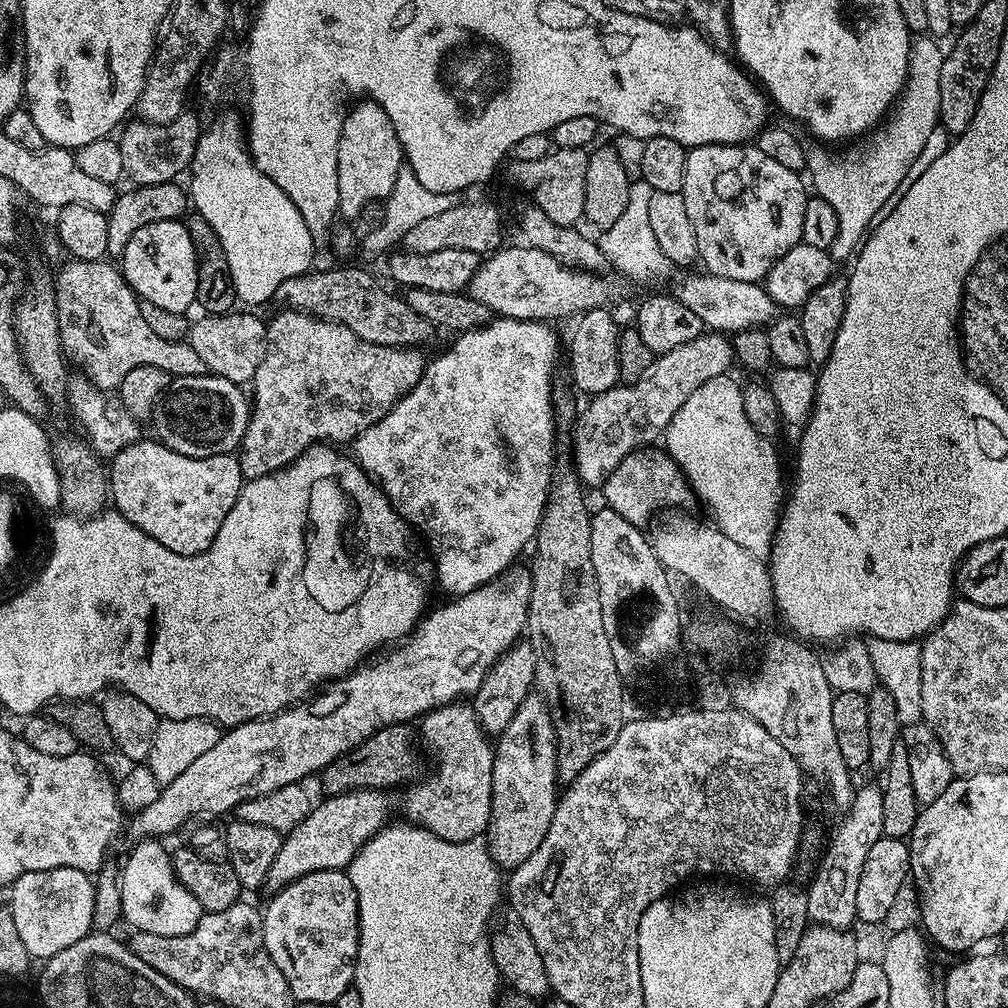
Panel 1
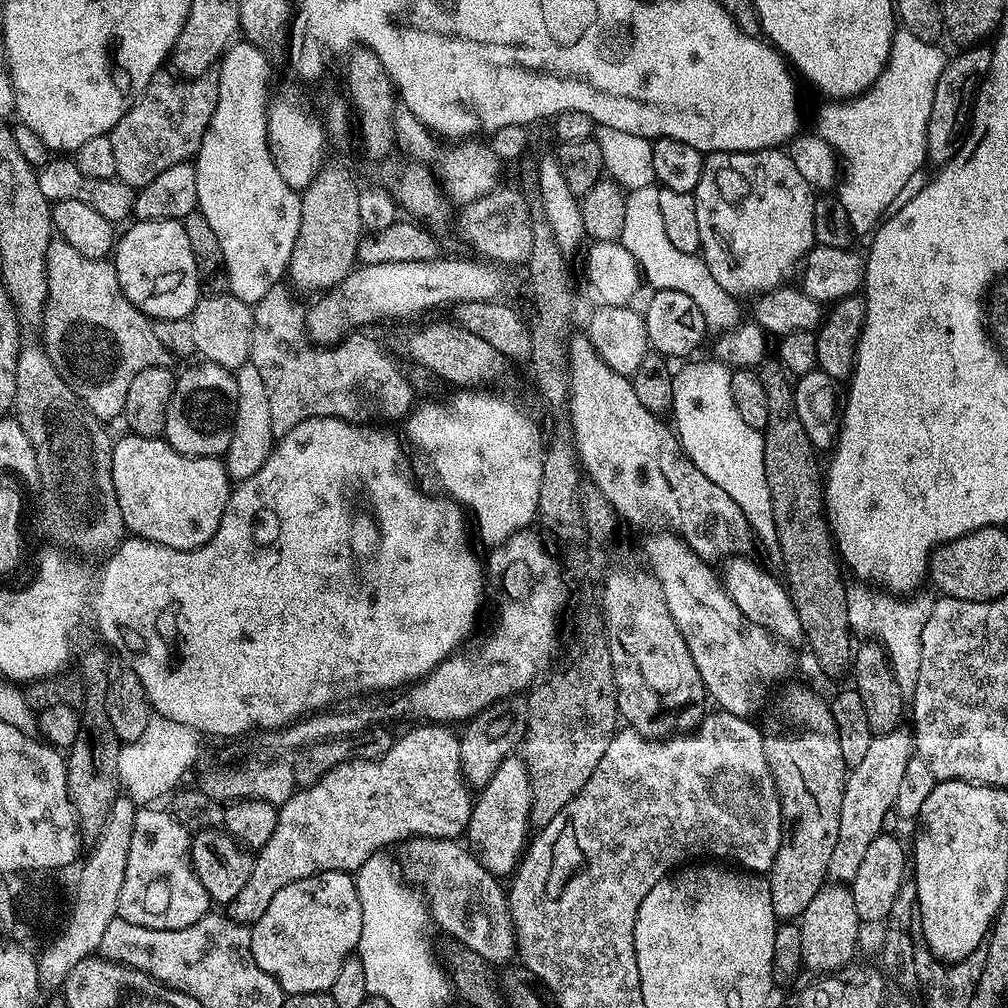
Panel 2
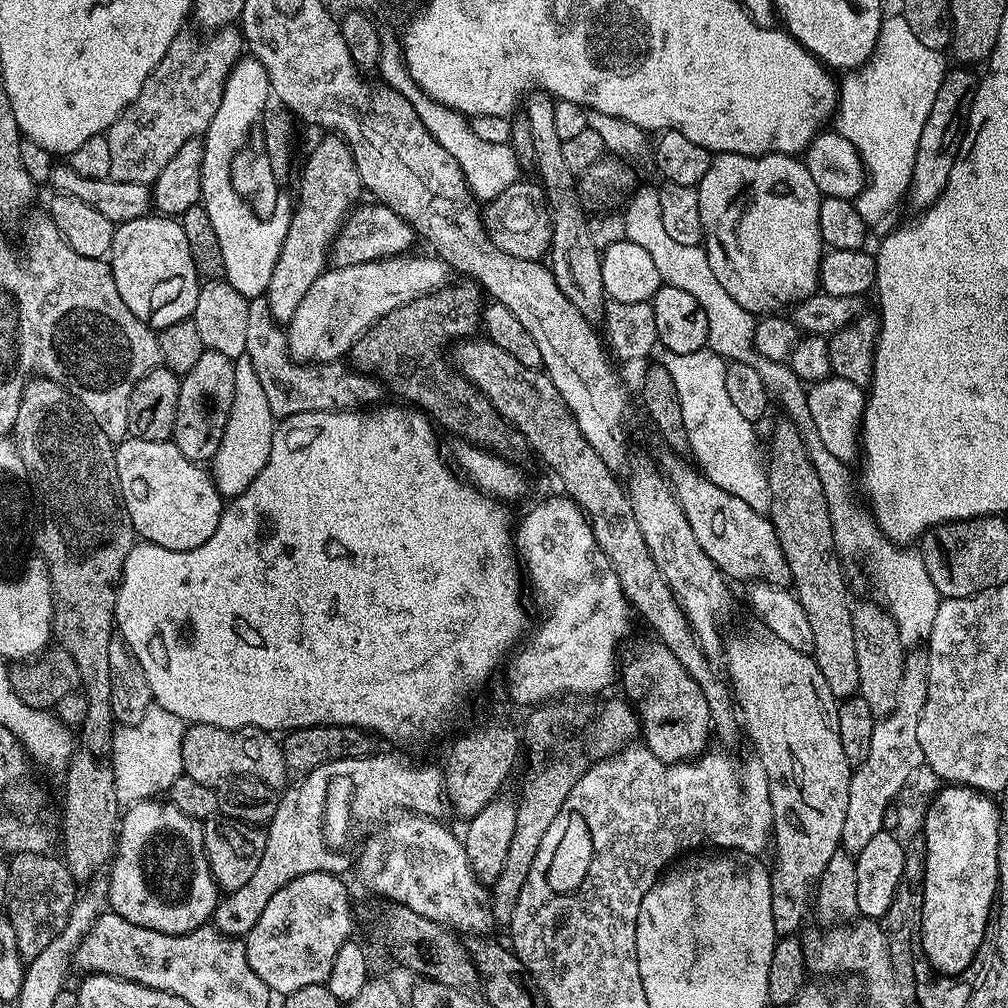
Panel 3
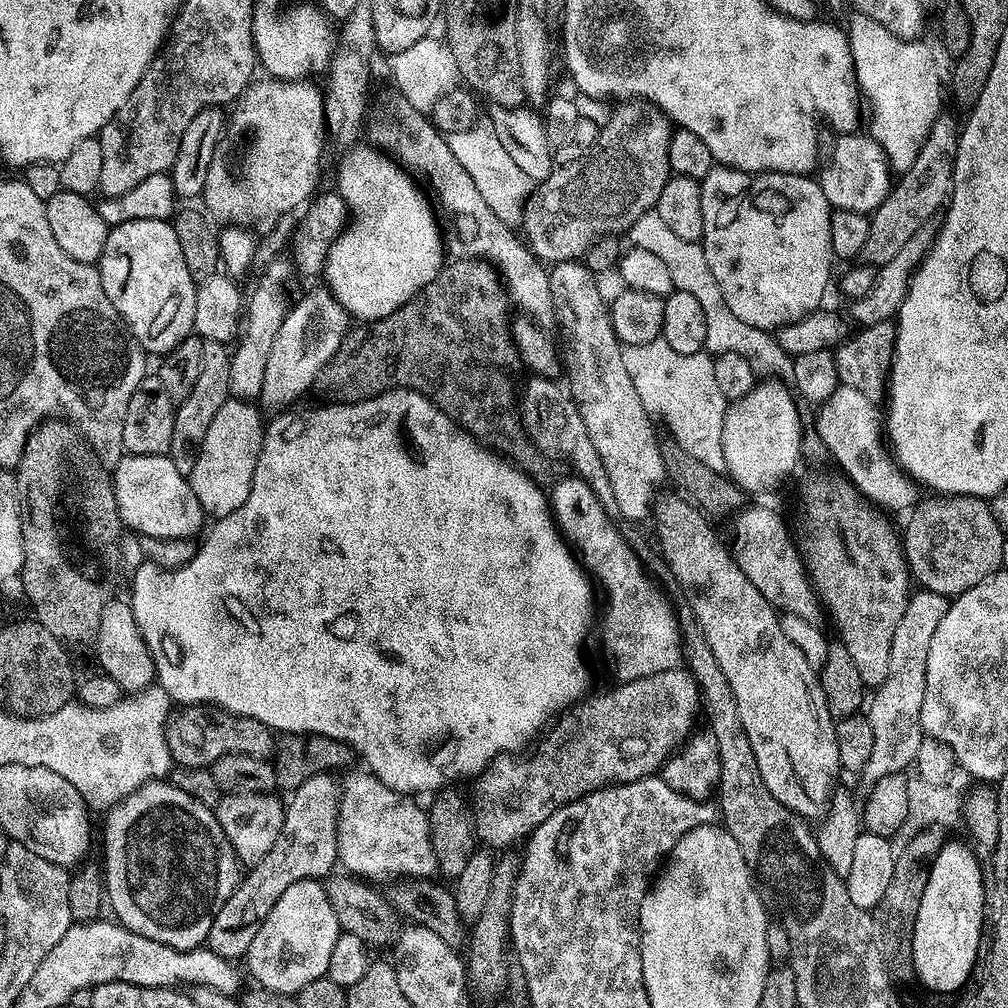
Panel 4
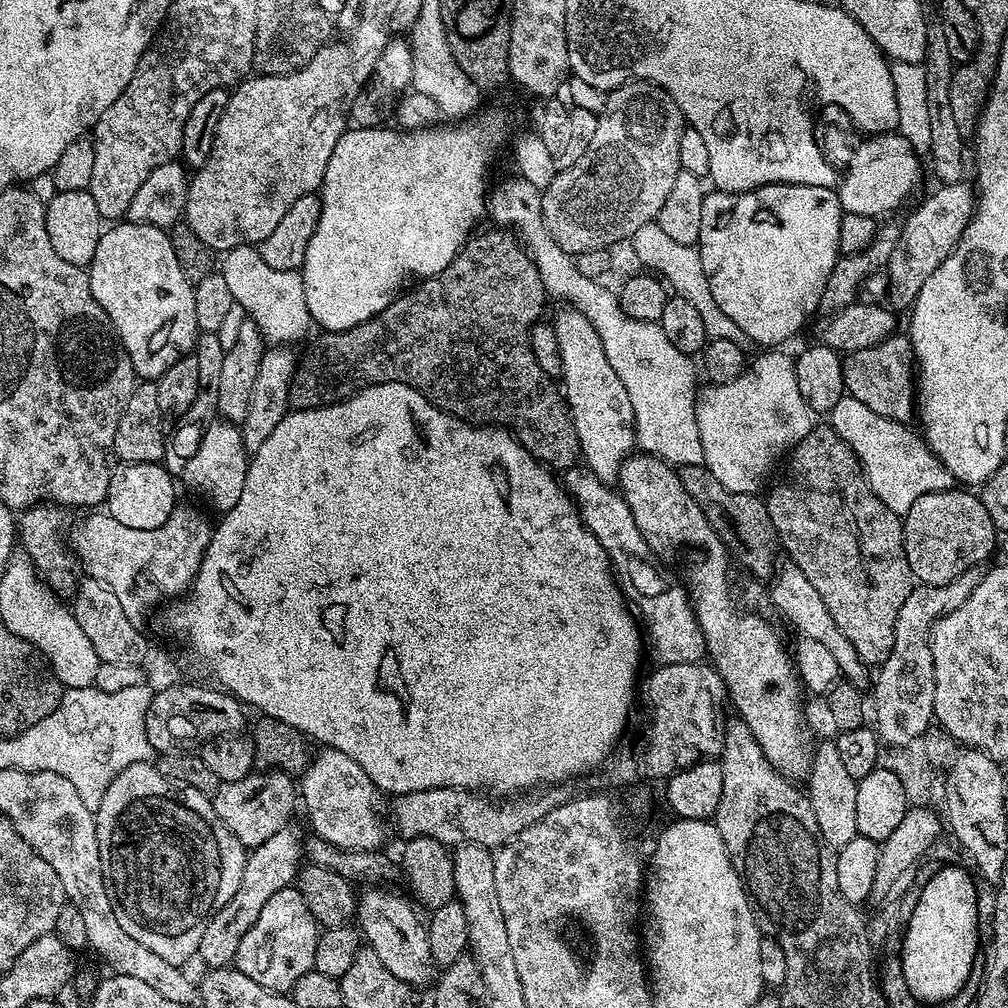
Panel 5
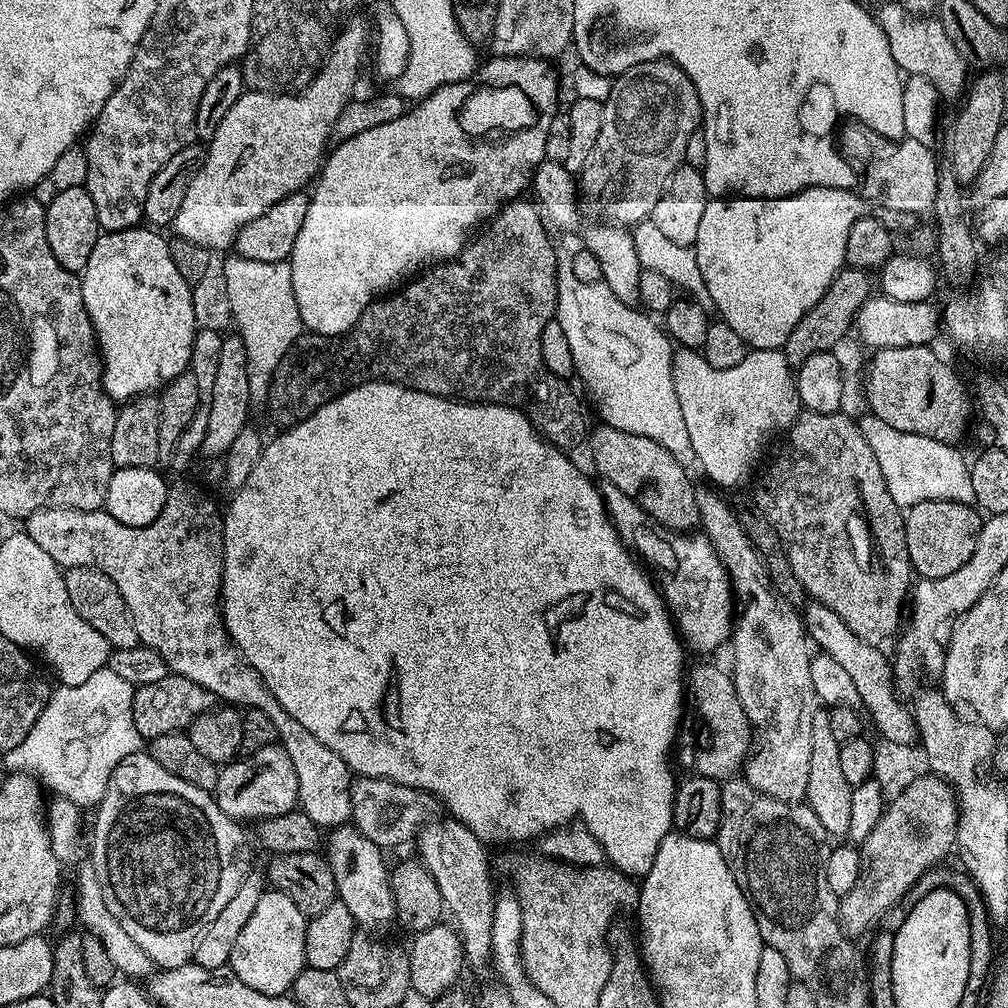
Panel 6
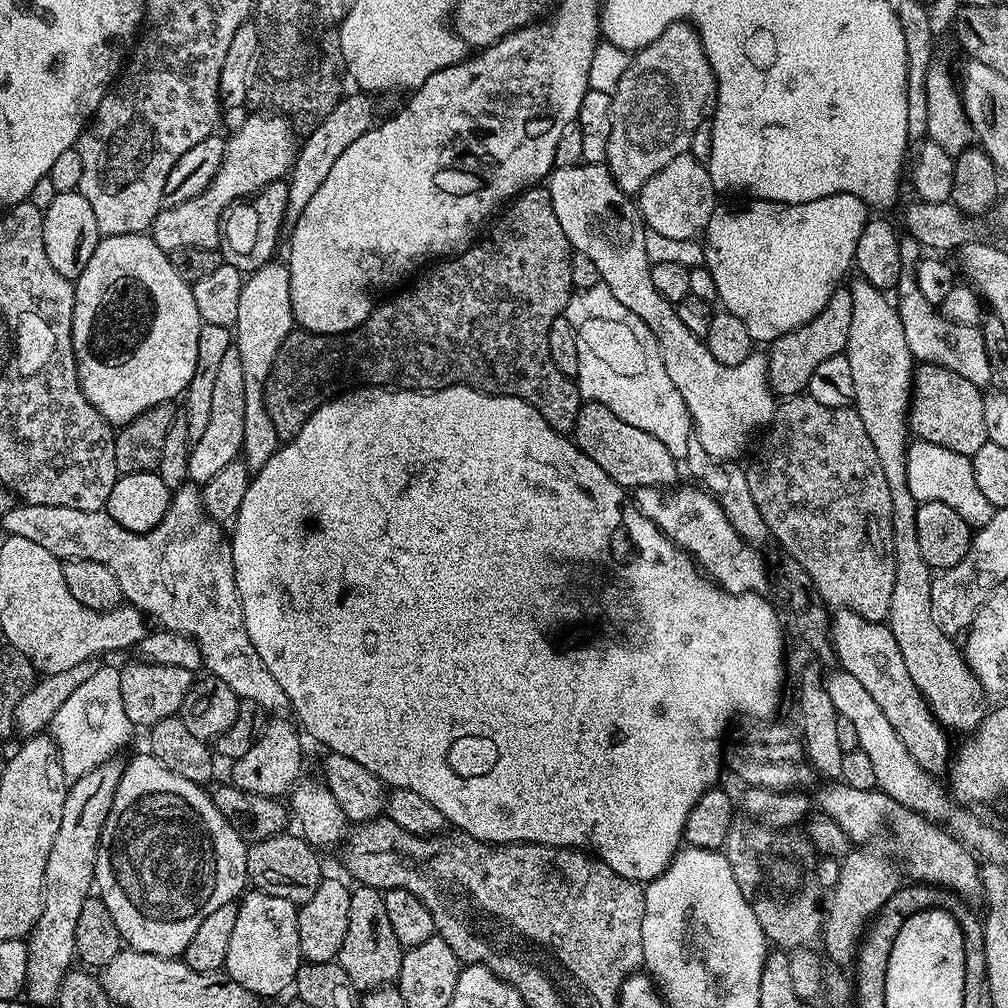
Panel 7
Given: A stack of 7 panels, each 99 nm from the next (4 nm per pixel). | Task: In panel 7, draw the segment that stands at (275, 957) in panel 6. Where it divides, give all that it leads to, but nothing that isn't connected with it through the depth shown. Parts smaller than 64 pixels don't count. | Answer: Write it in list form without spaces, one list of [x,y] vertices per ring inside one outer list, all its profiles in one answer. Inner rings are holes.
[[[248,890],[239,897],[223,971],[234,978],[238,986],[246,986],[246,990],[250,990],[257,998],[276,996],[293,987],[296,971],[302,963],[298,946],[297,911],[297,905],[286,898],[274,898],[274,894]]]

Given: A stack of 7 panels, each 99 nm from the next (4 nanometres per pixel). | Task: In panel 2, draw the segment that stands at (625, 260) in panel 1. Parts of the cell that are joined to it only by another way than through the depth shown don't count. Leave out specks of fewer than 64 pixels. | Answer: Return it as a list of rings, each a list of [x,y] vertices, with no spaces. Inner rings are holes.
[[[656,184],[642,186],[642,190],[634,190],[625,195],[626,218],[622,222],[622,234],[619,242],[621,246],[634,258],[634,262],[640,269],[641,277],[645,281],[656,284],[652,286],[663,286],[670,290],[678,290],[682,294],[690,294],[702,310],[702,318],[706,318],[709,329],[727,330],[736,327],[740,317],[734,305],[732,305],[733,293],[729,289],[718,286],[718,278],[710,274],[706,262],[699,255],[691,256],[682,254],[677,250],[662,223],[662,213],[658,206],[658,194],[660,188]]]

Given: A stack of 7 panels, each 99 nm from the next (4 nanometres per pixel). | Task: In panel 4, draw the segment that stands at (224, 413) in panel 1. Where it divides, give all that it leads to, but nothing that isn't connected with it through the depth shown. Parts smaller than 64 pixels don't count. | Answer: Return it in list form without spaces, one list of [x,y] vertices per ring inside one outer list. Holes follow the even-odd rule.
[[[205,340],[202,346],[202,370],[198,374],[198,382],[194,382],[194,390],[185,400],[179,401],[174,418],[174,442],[170,453],[180,471],[188,474],[197,458],[197,449],[206,437],[206,430],[214,419],[214,414],[224,402],[229,400],[228,383],[230,382],[230,352],[222,342]]]

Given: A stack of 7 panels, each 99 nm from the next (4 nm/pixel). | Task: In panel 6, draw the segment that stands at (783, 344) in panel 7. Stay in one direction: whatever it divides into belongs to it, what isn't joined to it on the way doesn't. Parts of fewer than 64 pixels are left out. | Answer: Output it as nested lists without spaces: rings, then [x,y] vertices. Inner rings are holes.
[[[841,268],[840,273],[830,282],[826,294],[818,298],[818,302],[808,311],[806,318],[794,326],[787,342],[783,346],[783,353],[792,366],[799,366],[812,353],[833,351],[836,344],[843,340],[847,332],[853,331],[856,322],[856,312],[862,310],[874,292],[874,280],[863,268]]]

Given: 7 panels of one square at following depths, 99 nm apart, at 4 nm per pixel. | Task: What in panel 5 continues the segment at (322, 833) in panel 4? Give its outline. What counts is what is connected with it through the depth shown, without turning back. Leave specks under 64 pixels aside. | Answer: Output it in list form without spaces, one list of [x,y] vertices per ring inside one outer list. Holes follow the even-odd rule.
[[[289,826],[278,830],[274,838],[266,838],[256,848],[247,853],[242,870],[242,882],[238,882],[238,890],[234,890],[234,898],[210,918],[206,931],[202,934],[202,942],[198,953],[198,960],[208,964],[209,969],[227,968],[235,961],[238,946],[242,938],[246,938],[246,930],[258,922],[258,914],[266,907],[266,902],[278,894],[278,890],[289,887],[295,881],[296,873],[302,867],[302,835],[296,826]]]

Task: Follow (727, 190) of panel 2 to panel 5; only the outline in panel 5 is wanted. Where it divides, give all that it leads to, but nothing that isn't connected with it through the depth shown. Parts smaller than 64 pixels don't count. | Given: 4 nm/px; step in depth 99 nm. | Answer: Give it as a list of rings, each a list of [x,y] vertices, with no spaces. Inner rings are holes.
[[[767,184],[761,188],[755,188],[749,192],[722,192],[712,190],[707,193],[702,202],[702,230],[700,231],[700,243],[698,251],[702,258],[702,270],[708,272],[710,292],[716,296],[718,306],[738,325],[747,341],[753,340],[760,346],[784,346],[788,338],[812,315],[817,315],[822,290],[826,290],[826,278],[830,278],[830,270],[834,270],[838,257],[841,255],[838,246],[838,230],[842,209],[840,197],[833,189],[822,186],[806,186],[805,184]]]

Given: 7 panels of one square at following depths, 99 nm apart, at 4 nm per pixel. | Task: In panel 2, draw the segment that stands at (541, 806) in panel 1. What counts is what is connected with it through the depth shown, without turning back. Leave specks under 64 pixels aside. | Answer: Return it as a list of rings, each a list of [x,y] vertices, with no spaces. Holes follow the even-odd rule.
[[[509,755],[494,772],[494,777],[482,787],[473,803],[466,842],[472,855],[483,868],[497,878],[511,875],[526,850],[531,829],[532,780],[524,760]]]

